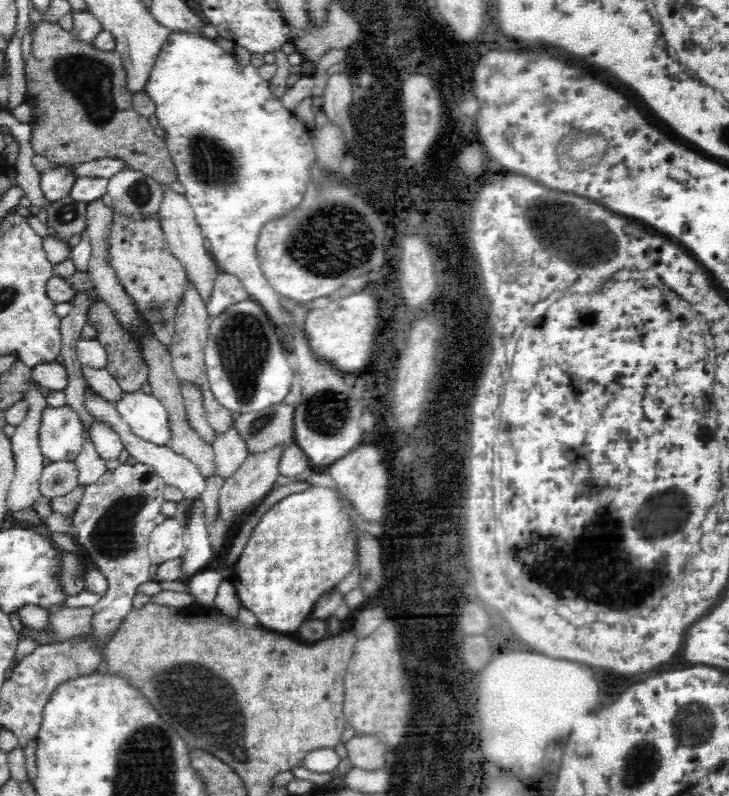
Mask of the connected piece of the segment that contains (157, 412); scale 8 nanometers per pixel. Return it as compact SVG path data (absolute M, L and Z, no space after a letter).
M141 390L123 392L115 405L122 420L138 438L156 446L168 446L172 436L168 411L153 394Z

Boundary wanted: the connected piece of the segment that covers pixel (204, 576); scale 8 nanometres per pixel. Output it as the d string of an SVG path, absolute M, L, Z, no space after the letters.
M204 569L185 581L187 592L195 598L195 602L204 606L214 606L219 584L228 580L232 569L219 571Z

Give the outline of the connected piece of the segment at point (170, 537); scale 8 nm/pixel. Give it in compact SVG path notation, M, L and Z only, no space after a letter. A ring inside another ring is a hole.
M166 517L166 520L153 528L147 551L151 563L161 565L163 562L178 559L182 555L182 546L182 525L174 517Z

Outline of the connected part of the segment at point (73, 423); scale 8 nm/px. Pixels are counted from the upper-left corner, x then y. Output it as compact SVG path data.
M46 405L38 427L40 453L53 462L75 462L84 446L84 423L72 407Z

